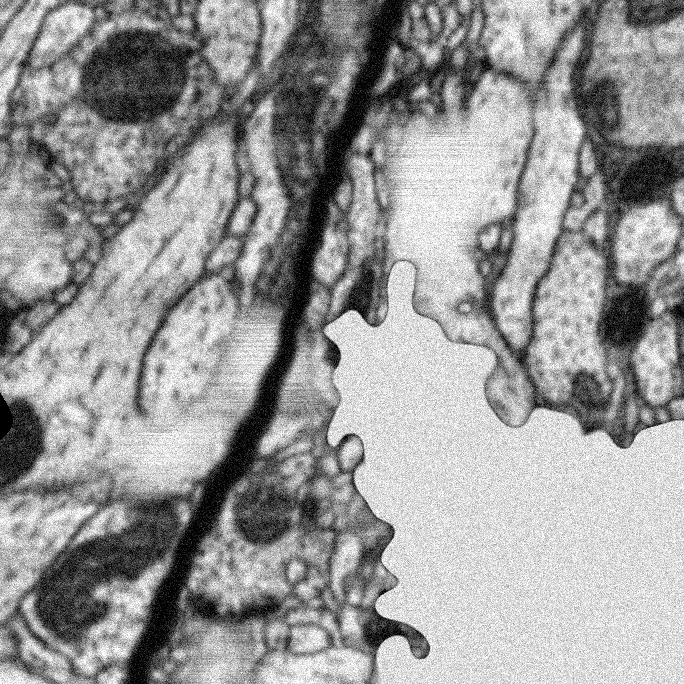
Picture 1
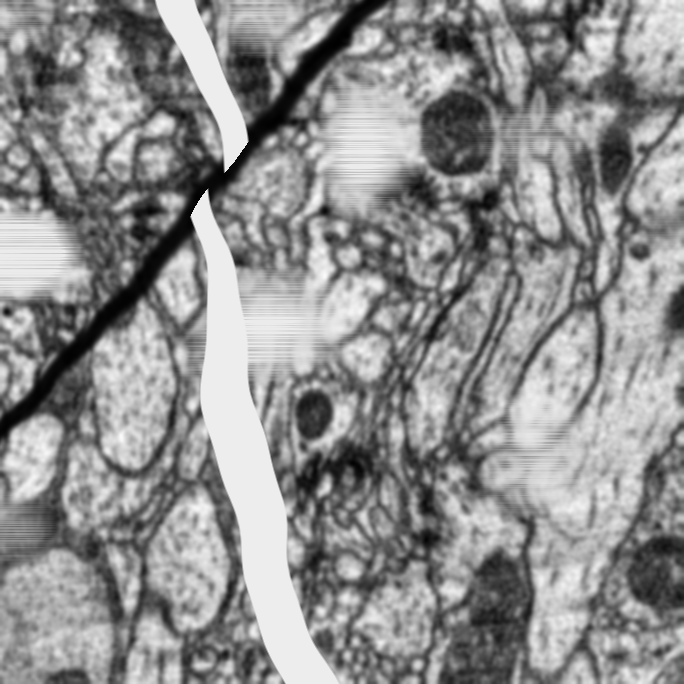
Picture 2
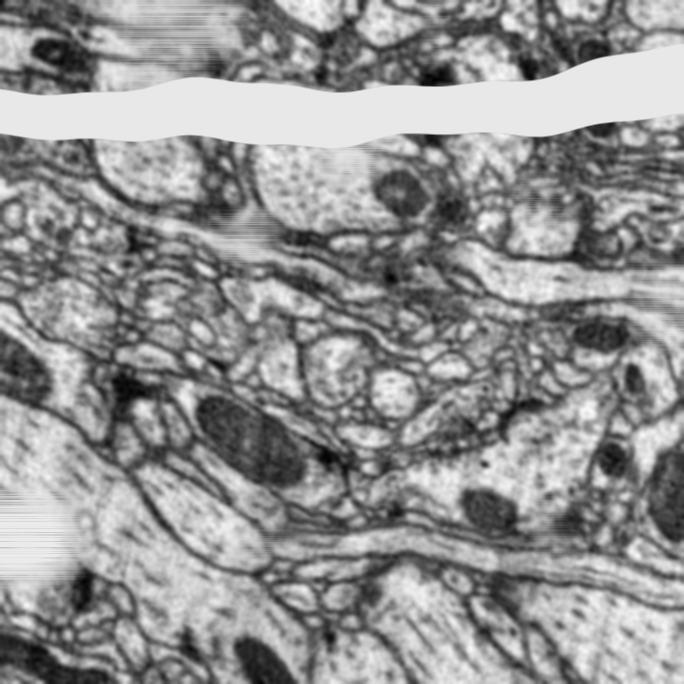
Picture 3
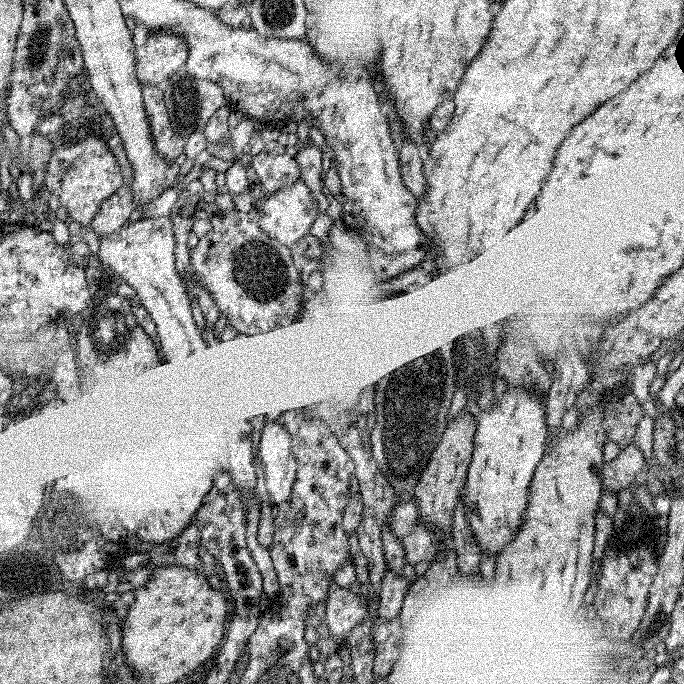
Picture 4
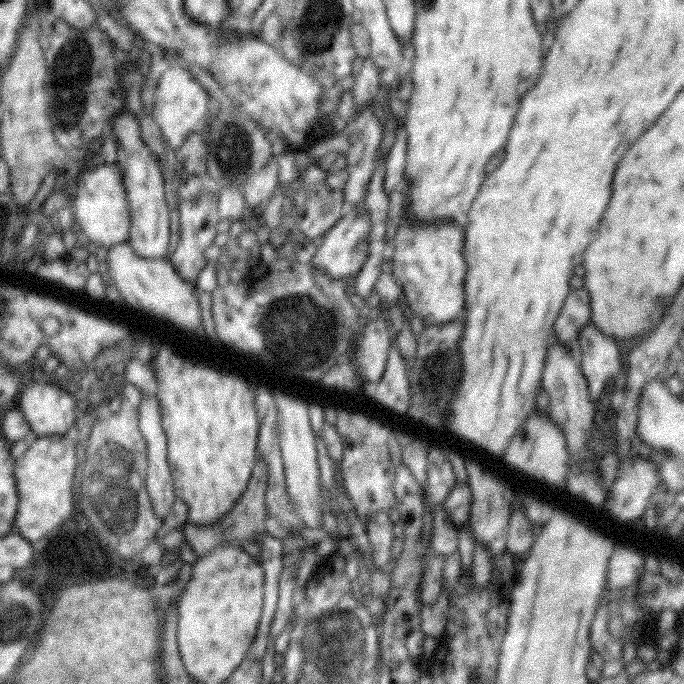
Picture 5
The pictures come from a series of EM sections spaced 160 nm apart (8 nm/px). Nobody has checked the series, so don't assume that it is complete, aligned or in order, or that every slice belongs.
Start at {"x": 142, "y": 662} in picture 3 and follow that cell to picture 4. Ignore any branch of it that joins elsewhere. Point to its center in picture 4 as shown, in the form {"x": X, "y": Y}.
{"x": 621, "y": 473}

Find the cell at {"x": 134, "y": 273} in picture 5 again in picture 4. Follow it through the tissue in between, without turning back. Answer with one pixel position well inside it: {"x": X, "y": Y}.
{"x": 144, "y": 250}

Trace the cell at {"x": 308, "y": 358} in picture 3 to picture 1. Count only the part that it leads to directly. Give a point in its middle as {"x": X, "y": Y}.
{"x": 328, "y": 247}

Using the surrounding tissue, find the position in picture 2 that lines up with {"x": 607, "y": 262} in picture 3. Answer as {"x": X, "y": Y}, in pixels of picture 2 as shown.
{"x": 171, "y": 142}

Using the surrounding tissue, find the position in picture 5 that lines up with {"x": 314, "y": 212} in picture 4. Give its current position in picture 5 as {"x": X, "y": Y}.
{"x": 364, "y": 267}

